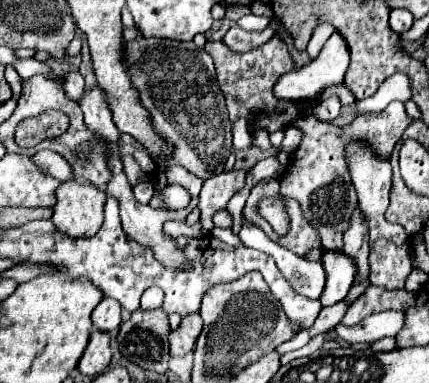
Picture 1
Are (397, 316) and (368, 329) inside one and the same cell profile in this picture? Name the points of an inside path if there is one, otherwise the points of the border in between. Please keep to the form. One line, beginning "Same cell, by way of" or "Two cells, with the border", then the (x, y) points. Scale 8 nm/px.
Same cell, by way of (383, 324)

